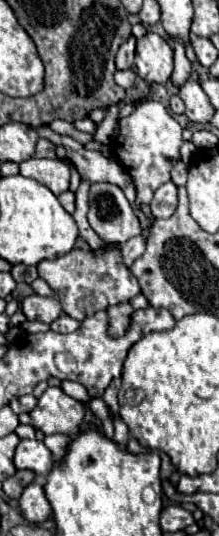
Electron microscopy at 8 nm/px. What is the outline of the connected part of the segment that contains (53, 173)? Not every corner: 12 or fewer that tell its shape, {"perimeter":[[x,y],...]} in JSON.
{"perimeter":[[27,159],[21,175],[55,195],[69,189],[69,167],[61,159]]}

